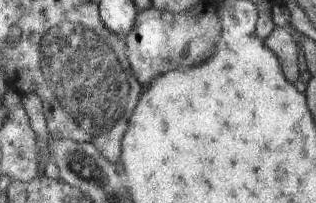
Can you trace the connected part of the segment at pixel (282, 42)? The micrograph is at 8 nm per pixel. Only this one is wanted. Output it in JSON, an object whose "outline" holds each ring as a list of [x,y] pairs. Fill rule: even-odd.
{"outline":[[[275,27],[264,42],[279,58],[279,62],[285,64],[285,78],[295,84],[300,77],[297,67],[297,56],[300,52],[297,50],[293,36],[286,28]]]}

